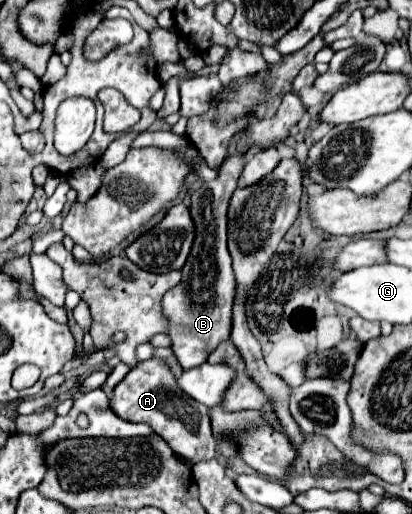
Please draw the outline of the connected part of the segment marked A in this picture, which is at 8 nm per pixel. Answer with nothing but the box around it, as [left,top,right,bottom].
[111,359,217,463]

